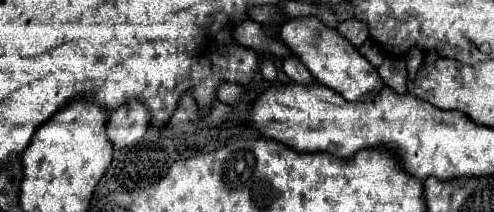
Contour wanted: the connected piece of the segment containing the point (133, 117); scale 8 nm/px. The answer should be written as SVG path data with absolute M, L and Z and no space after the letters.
M133 99L133 103L125 103L113 111L107 123L107 135L113 141L115 149L137 143L149 129L149 109L141 99Z

